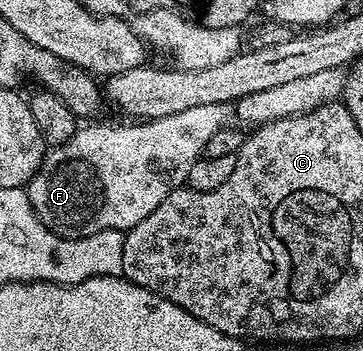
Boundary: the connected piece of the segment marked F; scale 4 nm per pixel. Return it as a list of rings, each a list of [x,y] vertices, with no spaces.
[[[334,68],[333,70],[323,70],[320,73],[309,74],[306,78],[297,78],[296,81],[285,82],[285,86],[273,86],[273,90],[261,90],[261,94],[249,94],[244,100],[238,101],[232,108],[230,104],[214,104],[213,106],[193,106],[190,110],[181,110],[177,114],[169,114],[165,118],[157,118],[146,122],[123,122],[127,124],[91,124],[88,128],[80,127],[73,134],[73,138],[67,140],[64,144],[56,144],[44,155],[43,162],[39,166],[34,178],[25,186],[25,191],[29,202],[33,206],[33,210],[41,218],[41,222],[49,229],[53,230],[53,234],[57,234],[61,238],[69,238],[70,240],[80,240],[81,238],[89,238],[93,234],[101,234],[105,230],[117,230],[126,233],[128,228],[137,226],[137,222],[141,222],[141,218],[149,218],[149,214],[153,214],[153,210],[157,210],[157,206],[161,206],[161,202],[165,202],[165,198],[170,192],[175,192],[178,188],[184,187],[187,182],[189,170],[193,170],[193,162],[197,162],[208,151],[207,143],[226,126],[231,120],[231,111],[235,111],[241,119],[247,124],[255,124],[251,126],[262,126],[265,124],[274,124],[277,120],[290,120],[293,116],[304,115],[312,112],[325,103],[334,103],[342,97],[343,89],[346,81],[343,77],[342,69]]]

